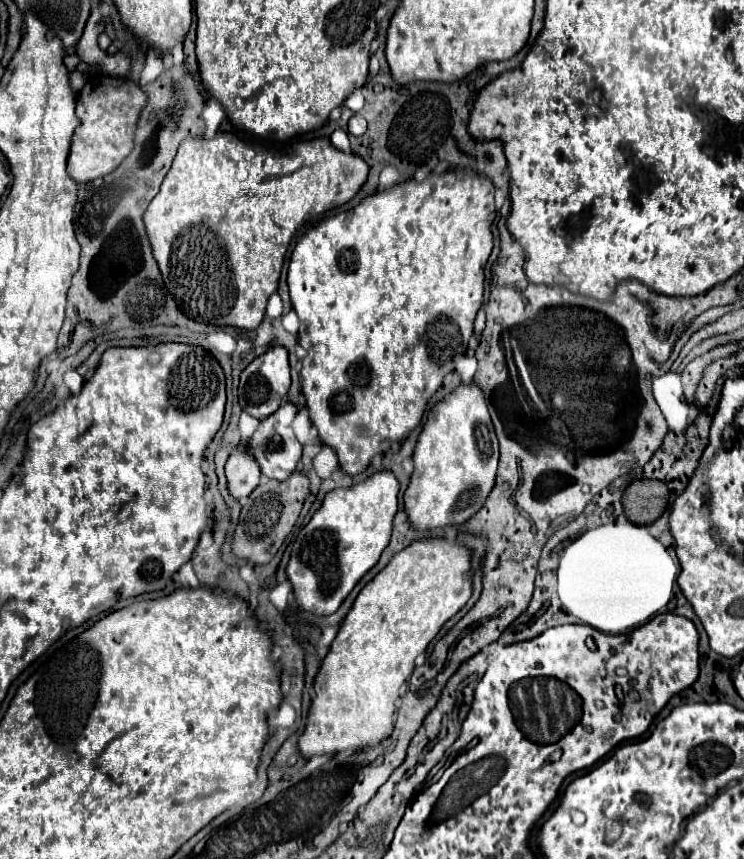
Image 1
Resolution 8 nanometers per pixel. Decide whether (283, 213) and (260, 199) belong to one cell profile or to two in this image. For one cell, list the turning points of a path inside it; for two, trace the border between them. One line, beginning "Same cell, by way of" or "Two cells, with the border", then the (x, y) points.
Same cell, by way of (273, 207)

